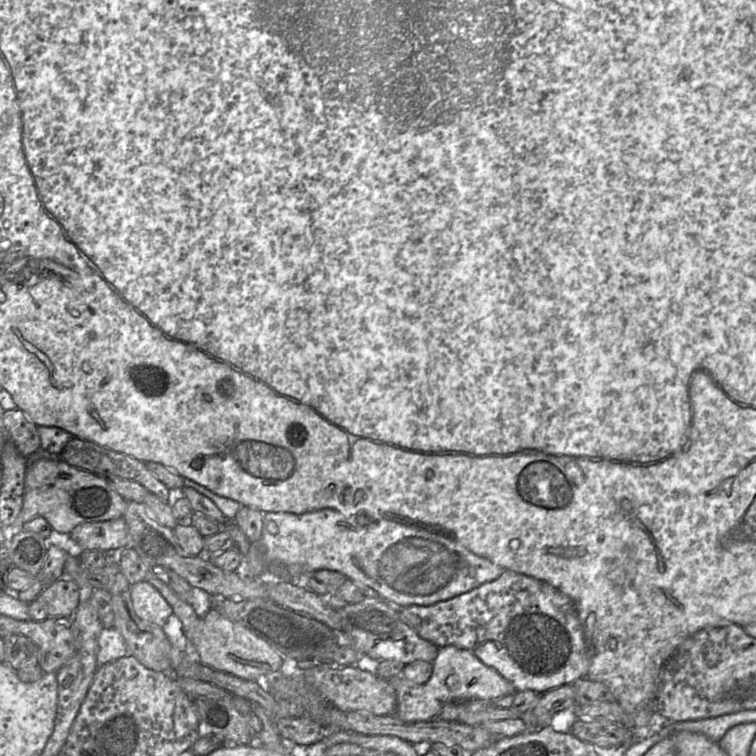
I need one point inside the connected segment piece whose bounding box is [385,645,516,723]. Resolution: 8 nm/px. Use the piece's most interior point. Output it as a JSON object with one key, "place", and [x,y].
{"place":[458,675]}

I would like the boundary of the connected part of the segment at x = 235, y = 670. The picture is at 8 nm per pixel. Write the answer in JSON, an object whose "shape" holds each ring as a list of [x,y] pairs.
{"shape":[[[210,609],[203,617],[199,617],[193,632],[193,649],[203,664],[252,681],[260,681],[267,675],[280,673],[283,663],[282,657],[265,640],[213,609]]]}

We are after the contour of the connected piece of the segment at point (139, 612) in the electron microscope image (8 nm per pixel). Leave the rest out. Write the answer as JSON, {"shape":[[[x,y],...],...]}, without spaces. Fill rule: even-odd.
{"shape":[[[137,582],[130,587],[136,615],[144,621],[162,627],[173,614],[173,609],[162,594],[150,583]]]}

